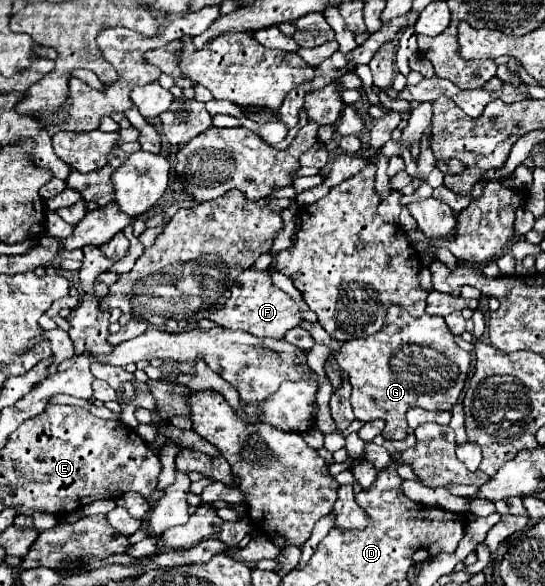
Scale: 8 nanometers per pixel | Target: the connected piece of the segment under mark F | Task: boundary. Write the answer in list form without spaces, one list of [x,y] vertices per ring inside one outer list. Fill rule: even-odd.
[[[252,268],[240,272],[236,280],[230,286],[230,298],[226,304],[214,312],[208,312],[208,320],[212,320],[218,328],[230,328],[230,330],[244,330],[248,334],[254,334],[258,338],[274,338],[284,340],[286,332],[290,328],[300,326],[304,320],[302,310],[294,298],[284,294],[280,288],[274,286],[270,278],[270,270],[256,272]]]

